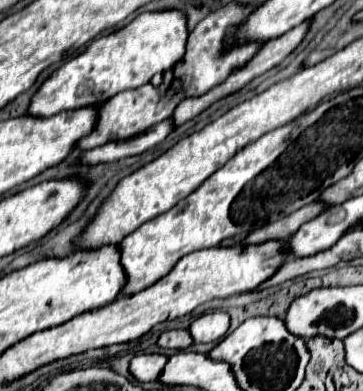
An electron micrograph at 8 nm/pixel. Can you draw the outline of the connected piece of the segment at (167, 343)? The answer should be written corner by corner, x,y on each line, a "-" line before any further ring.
164,331
158,337
158,345
162,349
186,349
192,345
192,337
188,331

